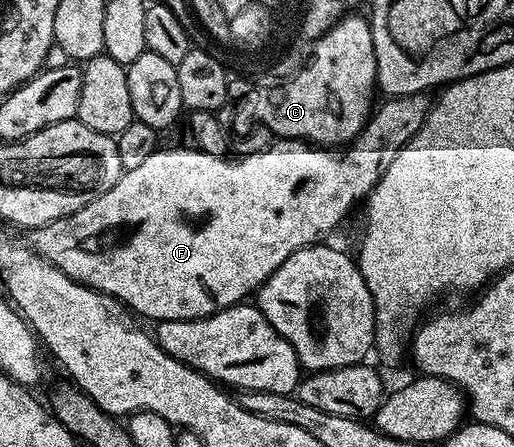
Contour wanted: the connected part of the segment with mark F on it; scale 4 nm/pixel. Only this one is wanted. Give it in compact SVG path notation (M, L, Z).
M427 93L387 97L384 100L384 105L380 109L378 106L372 112L363 130L346 148L320 147L302 139L275 139L261 151L235 155L230 161L230 156L218 157L203 153L196 147L190 147L190 149L161 147L153 155L149 155L149 159L144 159L138 167L124 171L117 179L117 183L113 183L113 187L109 191L105 191L105 195L93 199L93 203L81 207L81 211L57 219L48 225L42 225L39 229L26 230L21 237L22 244L26 245L28 249L32 249L37 255L49 259L49 263L53 263L61 271L65 271L65 275L69 275L74 281L90 285L91 288L98 289L101 293L108 293L110 297L115 298L132 314L138 315L140 318L142 318L141 316L152 317L152 322L158 323L160 321L195 321L198 317L211 317L222 309L230 309L231 306L250 298L247 296L250 293L252 296L263 286L269 279L269 275L273 275L273 271L277 271L277 267L281 267L281 263L285 263L285 259L289 259L289 255L293 255L293 251L304 249L307 245L313 245L330 238L327 236L346 219L347 212L359 200L360 204L371 196L371 191L381 179L381 175L385 175L385 171L389 171L389 163L393 163L393 159L397 159L397 155L404 147L415 140L417 131L421 131L425 119L431 113L433 101L432 98L429 98Z

